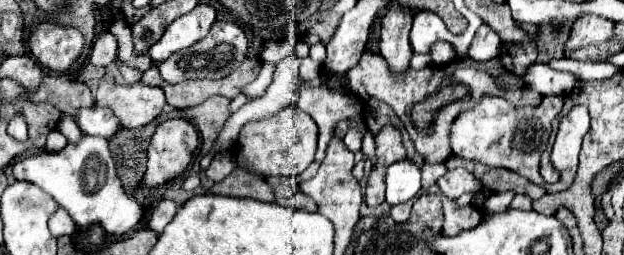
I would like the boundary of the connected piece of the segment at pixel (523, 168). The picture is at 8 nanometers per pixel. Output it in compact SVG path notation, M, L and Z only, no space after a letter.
M487 96L483 98L475 108L459 114L459 118L451 126L451 148L453 154L475 160L487 166L499 166L509 168L533 184L545 186L547 192L565 190L571 182L557 182L547 184L539 174L539 160L545 152L549 134L551 134L551 120L555 120L561 112L563 96L545 96L539 106L513 106L511 102Z

